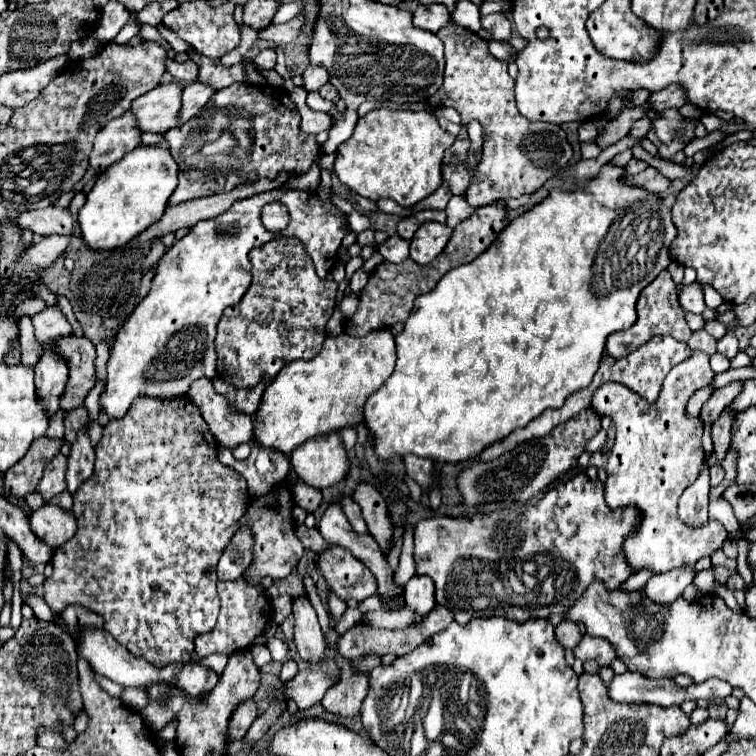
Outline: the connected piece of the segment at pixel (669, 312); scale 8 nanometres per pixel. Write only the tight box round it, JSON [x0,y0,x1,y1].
[605,271,691,359]

